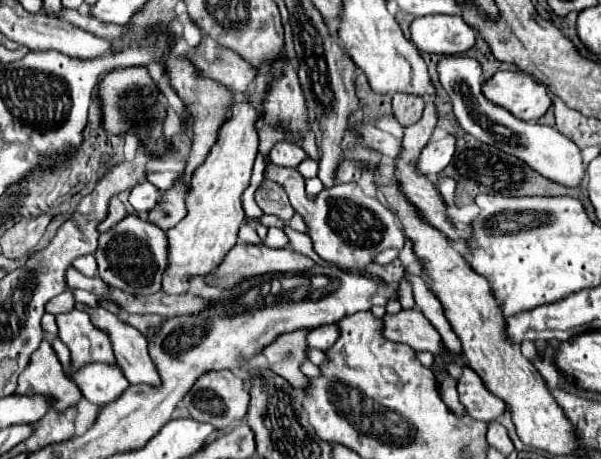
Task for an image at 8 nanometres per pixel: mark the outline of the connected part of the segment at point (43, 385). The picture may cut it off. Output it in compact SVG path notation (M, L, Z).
M48 339L40 343L30 357L30 365L20 373L16 393L46 393L58 397L58 411L64 411L82 399L78 385L74 385L74 381L70 381L62 371L58 355Z

